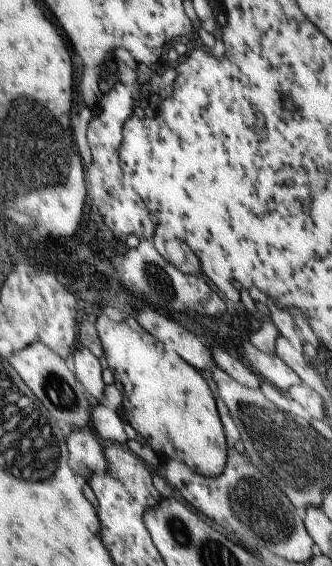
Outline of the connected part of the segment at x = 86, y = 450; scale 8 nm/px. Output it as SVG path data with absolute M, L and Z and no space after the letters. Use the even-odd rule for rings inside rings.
M91 425L73 427L67 445L70 446L70 459L84 463L91 473L106 468L104 442L97 436Z

